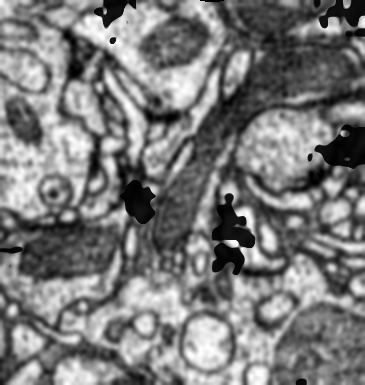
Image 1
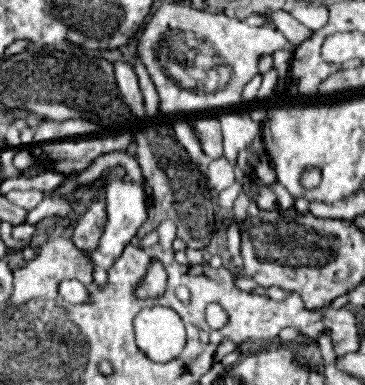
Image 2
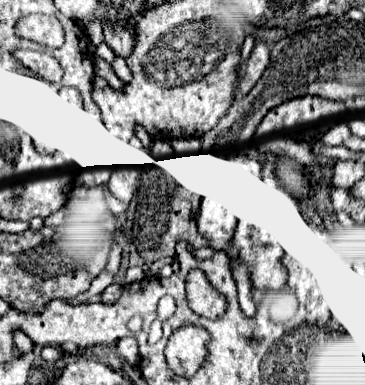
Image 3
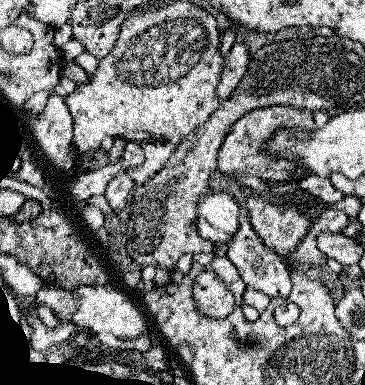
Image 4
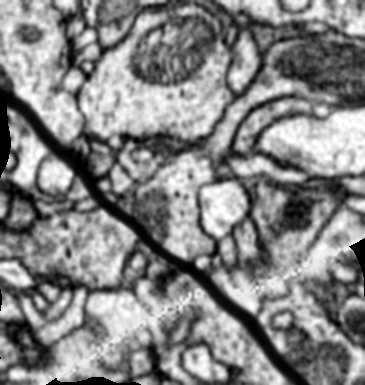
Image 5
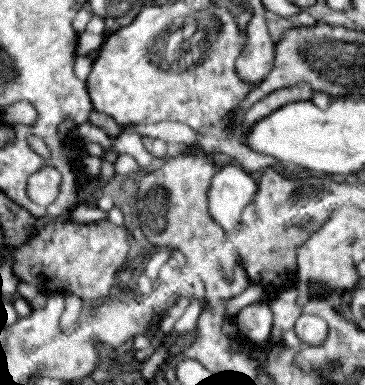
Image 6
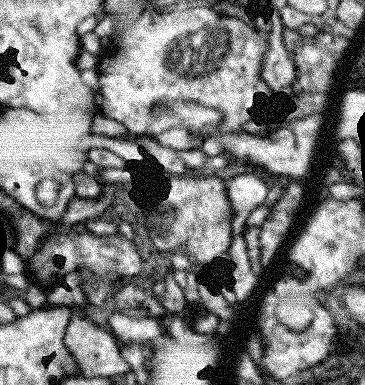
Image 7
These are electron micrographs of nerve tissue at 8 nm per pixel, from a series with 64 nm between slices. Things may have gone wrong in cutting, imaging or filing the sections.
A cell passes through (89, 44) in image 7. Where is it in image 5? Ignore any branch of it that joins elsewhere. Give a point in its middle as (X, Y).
(91, 51)

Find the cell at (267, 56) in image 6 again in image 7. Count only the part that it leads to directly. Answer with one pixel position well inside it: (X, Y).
(278, 70)

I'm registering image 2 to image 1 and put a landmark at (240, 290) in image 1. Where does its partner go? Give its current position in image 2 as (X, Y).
(123, 278)

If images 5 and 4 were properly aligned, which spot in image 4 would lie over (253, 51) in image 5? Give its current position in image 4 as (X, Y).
(249, 50)

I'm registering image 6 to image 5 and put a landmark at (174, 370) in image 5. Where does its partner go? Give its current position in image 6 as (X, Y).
(167, 378)

